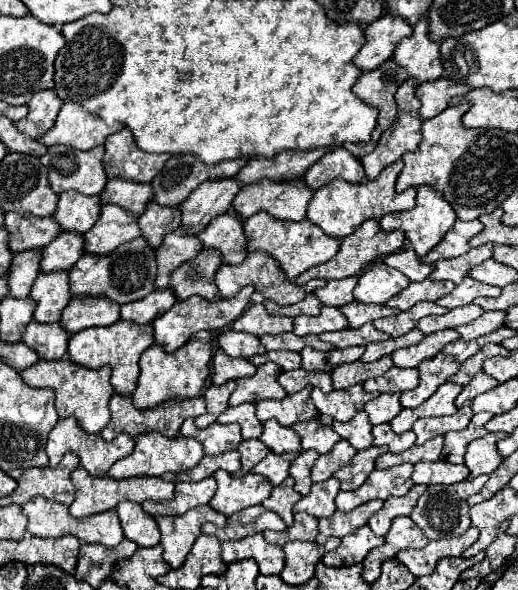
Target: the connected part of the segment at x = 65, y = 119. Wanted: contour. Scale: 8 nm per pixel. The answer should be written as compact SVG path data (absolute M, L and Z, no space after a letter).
M65 101L53 129L49 129L45 135L37 139L47 147L69 145L73 149L85 151L97 145L105 145L107 135L121 131L123 127L123 123L115 123L113 127L109 127L99 115L83 109L83 105Z

